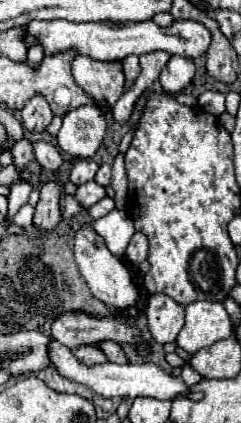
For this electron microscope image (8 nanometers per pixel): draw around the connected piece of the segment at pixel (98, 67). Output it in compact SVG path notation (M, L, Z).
M86 55L72 59L72 77L88 97L98 105L108 103L108 107L114 107L126 85L122 61L96 61Z

